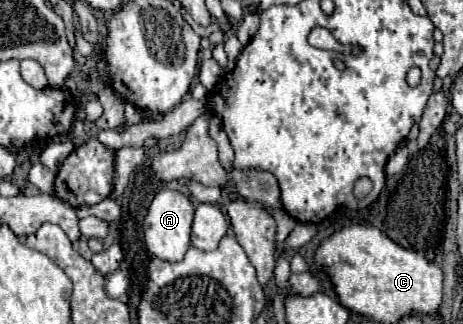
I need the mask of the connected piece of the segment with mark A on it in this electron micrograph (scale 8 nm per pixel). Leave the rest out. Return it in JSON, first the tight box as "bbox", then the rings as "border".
{"bbox":[144,189,194,261],"border":[[[172,189],[158,191],[144,217],[144,243],[148,251],[154,257],[164,259],[164,261],[180,261],[184,257],[184,251],[188,251],[190,247],[192,217],[194,217],[194,205],[190,197]]]}

